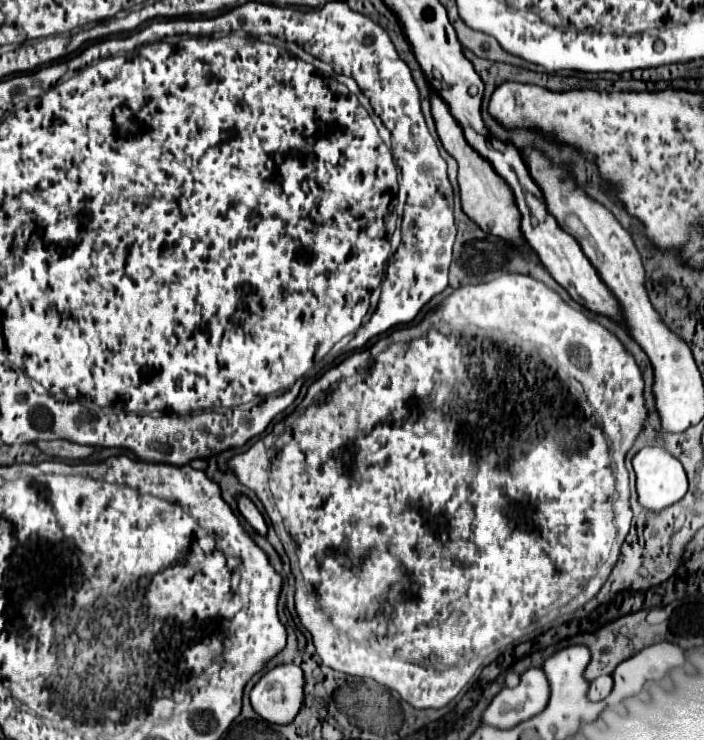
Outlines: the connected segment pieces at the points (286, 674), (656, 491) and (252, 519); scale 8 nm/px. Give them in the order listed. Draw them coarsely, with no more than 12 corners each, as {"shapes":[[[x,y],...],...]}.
{"shapes":[[[277,664],[251,690],[253,710],[287,724],[303,702],[303,672]],[[663,446],[633,458],[639,504],[661,512],[687,492],[687,474]],[[239,498],[239,512],[257,534],[267,536],[261,512],[249,498]]]}

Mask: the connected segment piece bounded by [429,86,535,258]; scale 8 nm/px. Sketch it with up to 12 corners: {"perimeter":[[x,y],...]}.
{"perimeter":[[431,86],[431,114],[459,164],[463,212],[527,258],[505,180],[465,140]]}

